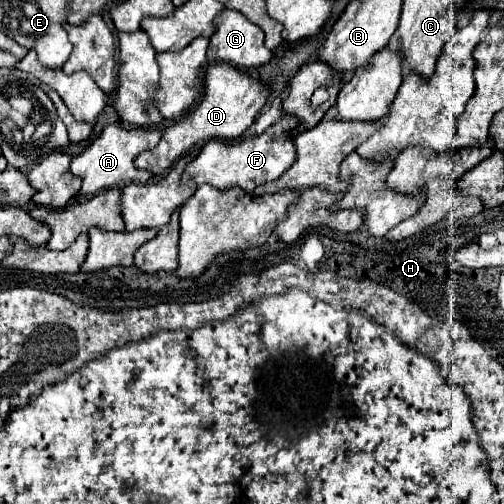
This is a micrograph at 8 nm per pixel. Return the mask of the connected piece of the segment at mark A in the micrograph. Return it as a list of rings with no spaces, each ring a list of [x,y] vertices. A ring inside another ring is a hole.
[[[107,125],[101,135],[81,153],[73,159],[71,163],[71,171],[73,175],[83,177],[83,187],[81,187],[81,195],[95,195],[99,189],[111,189],[115,185],[121,183],[131,183],[131,181],[141,181],[147,183],[153,173],[145,171],[145,169],[137,169],[133,165],[133,159],[145,151],[145,149],[153,149],[157,147],[159,139],[161,139],[161,129],[159,127],[137,127],[137,129],[121,129],[117,125]]]

